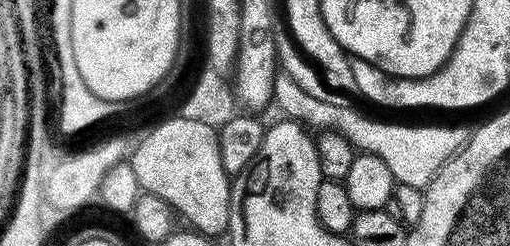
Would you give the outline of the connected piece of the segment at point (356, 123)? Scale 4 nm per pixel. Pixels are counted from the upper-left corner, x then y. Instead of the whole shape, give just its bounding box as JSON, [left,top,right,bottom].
[272,74,467,189]

